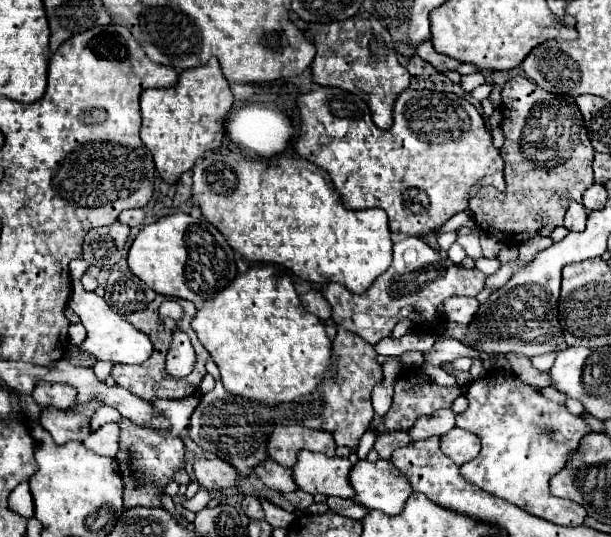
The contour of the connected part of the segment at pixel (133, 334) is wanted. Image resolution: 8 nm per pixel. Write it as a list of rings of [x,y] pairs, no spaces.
[[[78,279],[72,281],[72,295],[68,305],[74,309],[74,313],[78,313],[88,333],[88,337],[78,345],[78,351],[86,351],[86,355],[94,357],[96,361],[112,361],[112,363],[128,363],[128,365],[140,365],[150,357],[152,341],[148,339],[148,335],[138,331],[134,325],[130,325],[122,315],[114,313],[102,297],[86,291]]]

